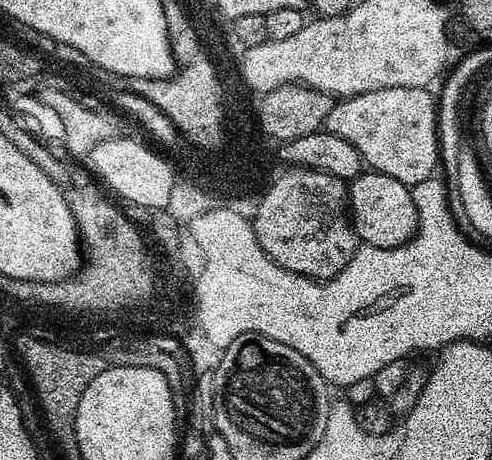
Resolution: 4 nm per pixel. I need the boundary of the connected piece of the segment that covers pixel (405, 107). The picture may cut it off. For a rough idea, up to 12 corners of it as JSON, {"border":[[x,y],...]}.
{"border":[[387,87],[338,100],[324,132],[410,187],[434,176],[438,102]]}

